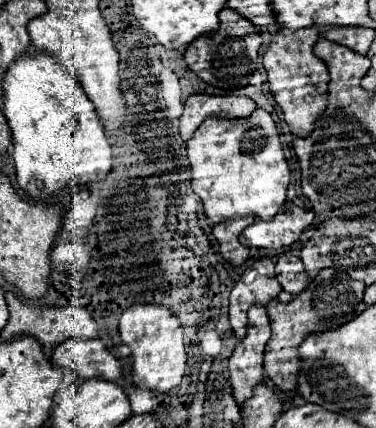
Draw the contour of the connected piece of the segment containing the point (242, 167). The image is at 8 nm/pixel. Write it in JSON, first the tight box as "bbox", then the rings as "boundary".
{"bbox":[187,108,289,226],"boundary":[[[261,108],[237,122],[207,118],[187,142],[187,156],[191,164],[191,188],[201,198],[203,212],[211,226],[243,216],[273,220],[287,202],[289,166],[281,150],[275,122]]]}

